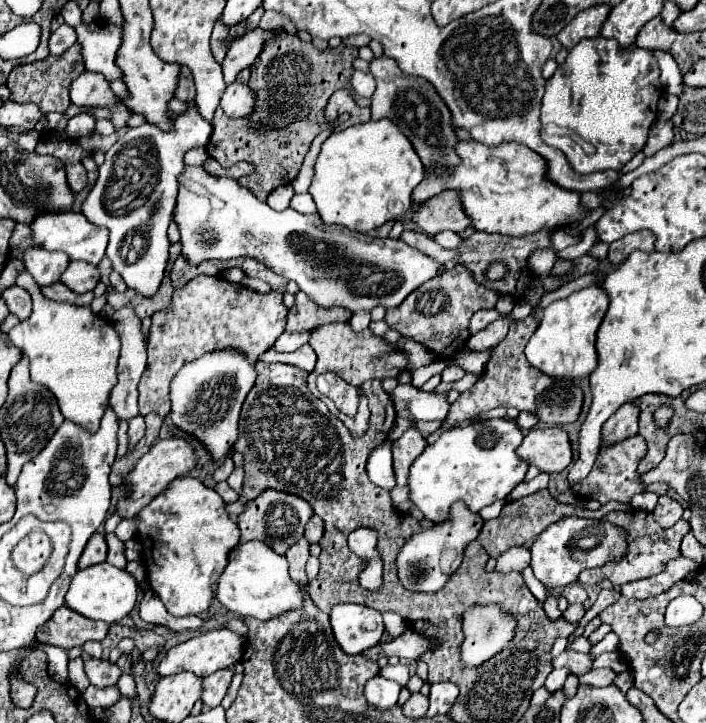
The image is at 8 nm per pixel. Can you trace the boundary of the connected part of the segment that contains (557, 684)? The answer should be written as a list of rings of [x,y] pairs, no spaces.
[[[561,668],[561,670],[553,670],[549,676],[547,676],[547,680],[545,680],[545,688],[551,692],[553,688],[561,688],[563,686],[563,682],[565,682],[565,678],[567,678],[567,674],[569,674],[569,670],[567,668]]]

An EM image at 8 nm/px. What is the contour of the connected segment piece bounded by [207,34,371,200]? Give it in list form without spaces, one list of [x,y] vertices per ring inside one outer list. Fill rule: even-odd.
[[[283,34],[277,40],[265,44],[261,56],[251,66],[251,78],[249,88],[257,94],[257,108],[251,118],[237,118],[231,120],[218,107],[213,116],[213,134],[207,144],[207,154],[213,156],[221,166],[231,166],[239,160],[247,160],[255,164],[255,172],[251,176],[239,178],[239,184],[249,188],[259,200],[267,200],[269,192],[277,186],[283,186],[287,182],[293,182],[301,160],[305,152],[309,150],[313,138],[329,130],[331,124],[323,116],[323,108],[329,100],[329,96],[345,88],[351,92],[353,100],[361,106],[369,106],[371,100],[361,98],[353,86],[353,60],[357,58],[359,48],[349,46],[337,46],[327,50],[317,50],[311,42],[299,40],[299,36]],[[297,116],[297,118],[291,118]],[[251,120],[267,122],[267,126],[261,124],[261,128],[251,128]],[[279,120],[293,120],[293,122],[279,122]],[[279,126],[279,128],[269,128]]]

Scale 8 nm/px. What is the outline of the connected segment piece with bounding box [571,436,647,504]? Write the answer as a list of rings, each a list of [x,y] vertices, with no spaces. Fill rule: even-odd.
[[[631,436],[629,440],[621,440],[617,444],[607,444],[605,448],[599,450],[597,456],[597,464],[593,466],[593,470],[589,472],[589,476],[583,482],[577,482],[579,488],[573,488],[571,492],[575,496],[583,496],[585,498],[593,498],[599,500],[601,504],[609,502],[609,500],[617,500],[617,502],[629,502],[633,494],[643,492],[645,486],[641,484],[639,476],[637,476],[637,464],[641,462],[641,458],[647,452],[647,444],[643,436]]]

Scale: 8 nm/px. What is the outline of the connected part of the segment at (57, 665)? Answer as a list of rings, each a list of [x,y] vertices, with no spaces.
[[[39,644],[37,649],[43,650],[48,655],[48,672],[51,677],[59,682],[68,681],[68,651],[59,647],[45,647],[44,644]]]

